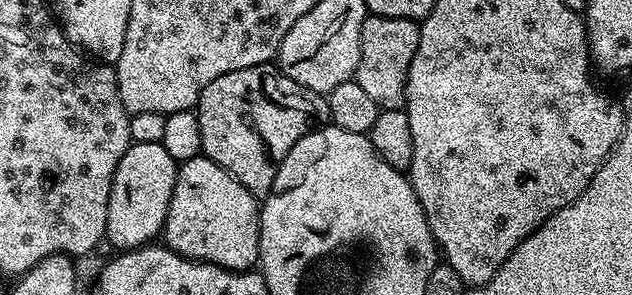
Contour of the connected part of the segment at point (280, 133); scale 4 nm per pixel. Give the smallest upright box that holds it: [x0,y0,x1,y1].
[195,64,329,198]

